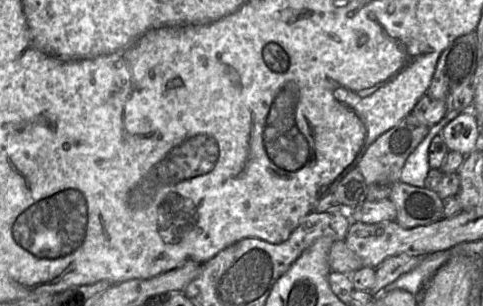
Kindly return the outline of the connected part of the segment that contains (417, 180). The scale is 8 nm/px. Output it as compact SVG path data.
M449 110L445 117L429 128L428 134L405 161L399 181L417 187L424 186L425 178L431 169L428 162L430 143L435 136L441 135L442 129L458 114L459 112L455 110Z

